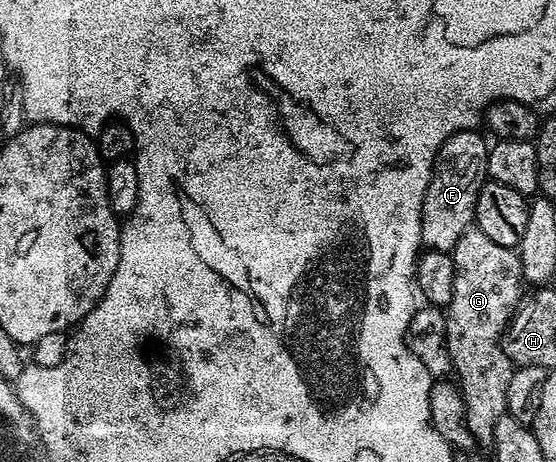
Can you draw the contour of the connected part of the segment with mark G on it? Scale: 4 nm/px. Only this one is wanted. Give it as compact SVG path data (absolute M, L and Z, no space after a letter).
M476 226L456 242L454 251L454 289L446 312L446 349L453 375L461 389L466 408L466 426L475 445L494 443L496 422L507 415L508 384L515 365L504 354L502 338L523 299L524 281L521 258L513 248L499 246Z

